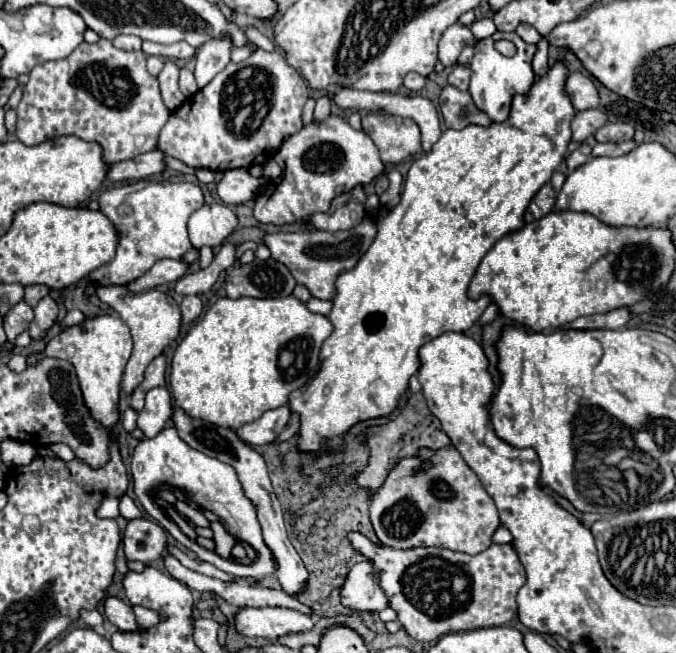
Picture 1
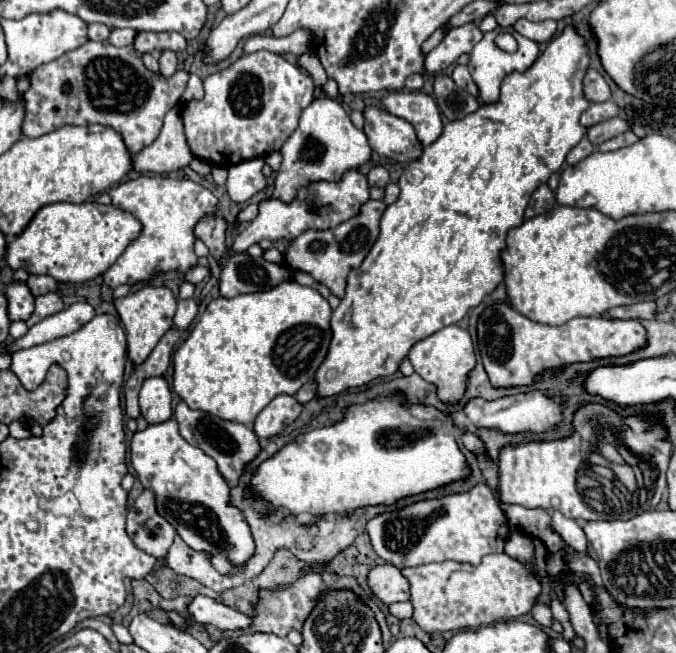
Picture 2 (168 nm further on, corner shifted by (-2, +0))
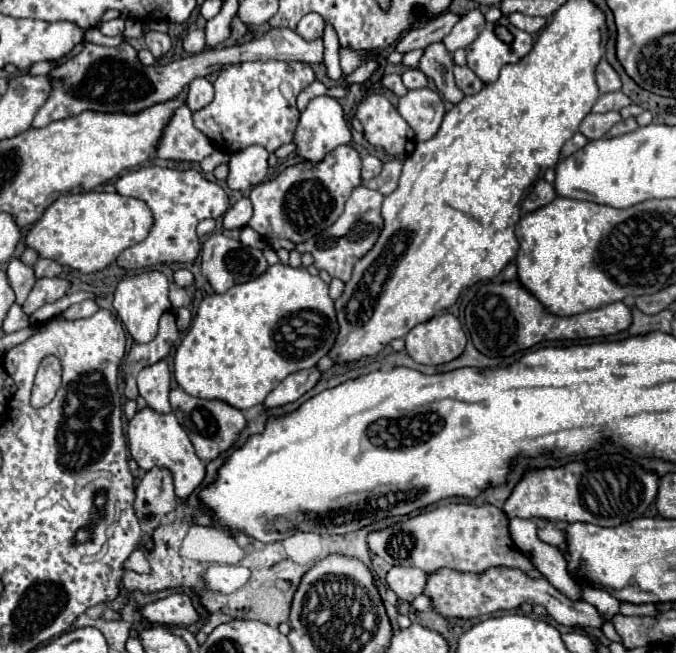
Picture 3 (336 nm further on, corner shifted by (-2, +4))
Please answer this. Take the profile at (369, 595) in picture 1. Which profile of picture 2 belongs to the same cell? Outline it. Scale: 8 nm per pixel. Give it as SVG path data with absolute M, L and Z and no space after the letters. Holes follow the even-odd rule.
M390 563L376 565L368 571L368 587L386 605L410 599L408 581L400 573L400 569L392 567Z

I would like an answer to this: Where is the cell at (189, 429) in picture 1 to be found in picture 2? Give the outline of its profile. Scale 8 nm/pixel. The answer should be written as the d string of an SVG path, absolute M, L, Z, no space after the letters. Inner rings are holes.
M180 401L174 409L174 419L178 421L180 425L180 435L190 443L190 445L196 445L200 447L206 455L210 455L216 463L218 463L218 469L220 473L224 475L224 479L230 483L230 485L238 485L238 477L244 475L246 471L246 465L250 461L254 461L260 453L260 443L258 443L258 437L254 435L252 429L248 429L246 425L242 423L234 423L234 421L224 421L224 419L218 419L210 413L204 413L204 411L192 411L184 401Z

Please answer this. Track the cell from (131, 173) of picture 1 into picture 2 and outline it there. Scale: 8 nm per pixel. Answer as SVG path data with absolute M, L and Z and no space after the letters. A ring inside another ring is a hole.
M174 107L166 113L158 139L132 155L132 165L138 173L170 173L186 167L192 159L180 121L180 107Z

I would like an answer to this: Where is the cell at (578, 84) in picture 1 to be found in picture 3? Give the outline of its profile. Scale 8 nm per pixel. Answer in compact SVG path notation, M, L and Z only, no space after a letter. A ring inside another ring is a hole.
M602 59L602 61L598 63L598 69L596 69L596 81L598 81L600 93L620 91L620 89L622 89L620 75L616 73L616 69L614 69L606 59Z

